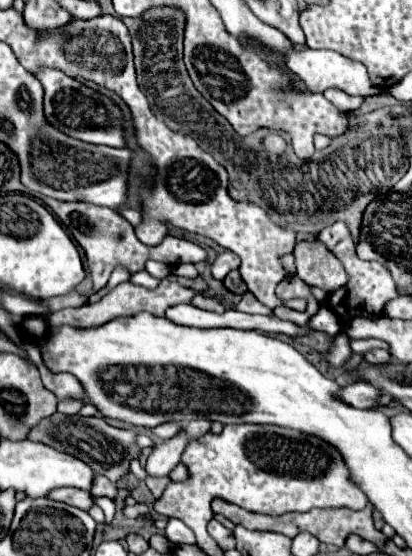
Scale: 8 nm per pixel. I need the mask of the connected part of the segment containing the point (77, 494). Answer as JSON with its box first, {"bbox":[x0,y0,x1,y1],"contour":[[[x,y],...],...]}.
{"bbox":[48,487,94,511],"contour":[[[62,487],[62,489],[54,489],[48,493],[50,499],[54,501],[62,501],[66,505],[72,505],[72,507],[78,507],[82,511],[88,511],[92,505],[94,505],[94,497],[88,493],[88,491],[82,491],[82,489],[72,489],[72,487]]]}

